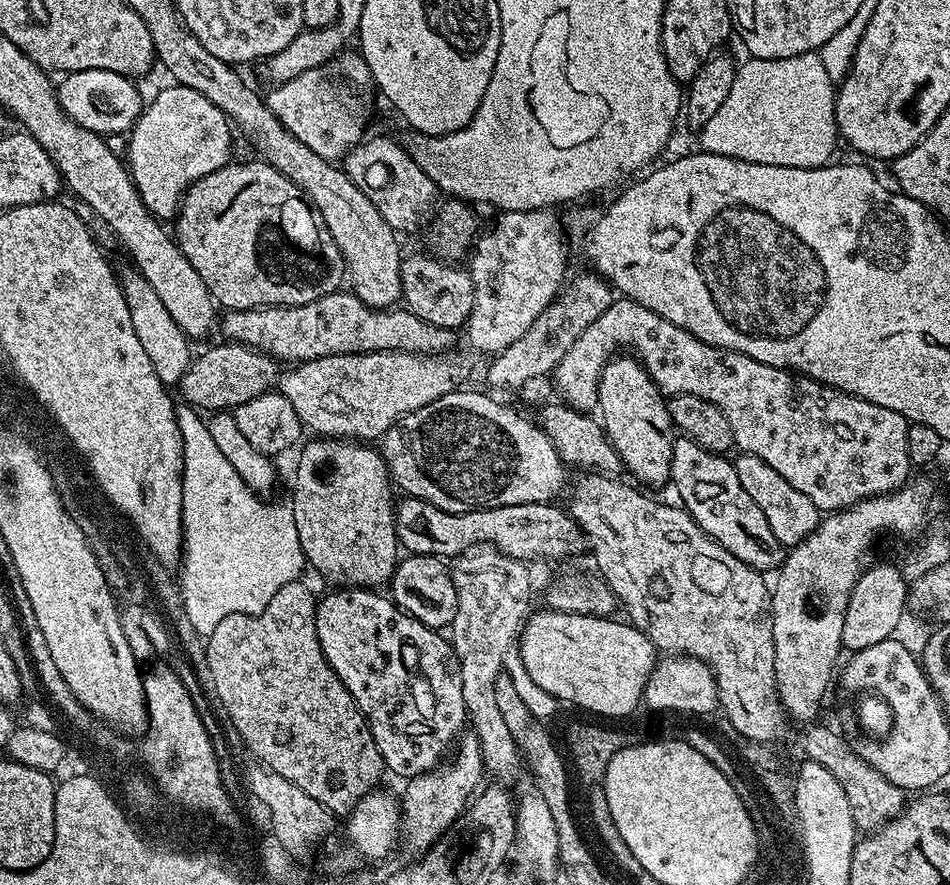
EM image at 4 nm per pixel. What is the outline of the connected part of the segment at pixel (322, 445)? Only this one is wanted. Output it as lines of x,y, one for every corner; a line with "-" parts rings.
351,438
312,439
316,440
299,449
300,461
296,464
296,481
292,484
290,497
294,526
298,526
298,542
304,551
307,567
325,576
332,586
379,589
379,584
387,585
391,581
398,563
397,505
394,500
392,504
394,485
383,455
367,443

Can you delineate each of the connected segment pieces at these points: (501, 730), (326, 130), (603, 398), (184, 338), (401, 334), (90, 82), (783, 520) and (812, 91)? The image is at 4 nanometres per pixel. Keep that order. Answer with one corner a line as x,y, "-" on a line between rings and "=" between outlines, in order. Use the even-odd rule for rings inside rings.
481,546
473,551
455,557
451,565
452,581
456,587
458,606
450,625
450,643
462,670
462,702
467,723
478,738
482,750
482,762
485,773
505,785
512,783
520,776
522,757
519,746
506,728
505,719
494,702
494,682
498,674
504,671
504,659
513,651
518,637
524,627
524,621
530,615
532,604
532,576
528,573
529,565
523,560
515,560
491,546
=
345,50
323,68
306,70
306,74
298,74
298,78
290,78
290,82
275,85
271,89
273,92
267,93
266,99
272,113
279,118
282,126
286,126
286,130
290,130
290,134
298,142
314,150
314,154
318,154
323,160
340,162
348,155
349,150
365,139
364,127
368,124
368,100
360,95
367,88
372,87
370,66
366,66
363,56
359,51
=
620,354
612,359
600,375
600,385
596,388
596,404
598,409
600,408
598,419
604,426
604,433
614,446
621,465
626,469
626,472
628,468
629,474
633,476
631,479
633,481
641,480
641,482
636,482
641,485
649,484
652,488
660,488
663,484
667,485
670,480
674,429
668,413
666,397
657,384
652,381
643,364
628,354
=
129,270
125,276
119,277
119,282
120,289
124,291
126,306
130,308
130,322
134,322
134,334
138,334
142,350
146,350
147,356
150,357
150,366
154,366
154,374
158,374
158,378
166,386
179,385
182,374
186,374
194,359
189,336
174,322
174,318
162,306
161,299
144,276
=
351,290
331,292
314,302
302,306
282,306
281,308
251,308
250,310
228,310
219,317
218,332
225,341
244,344
256,352
264,352
277,362
303,362
314,358
326,358
338,354
355,352
418,352
421,356
448,354
456,344
457,329
431,325
416,317
404,306
393,306
387,310
371,308
360,301
=
82,70
69,72
63,77
61,84
55,85
56,101
62,106
64,113
78,126
106,137
116,133
128,134
136,124
140,113
146,105
145,98
135,88
133,81
122,74
114,74
110,70
=
740,454
737,457
734,463
738,482
742,482
742,490
746,490
746,494
750,494
750,498
754,498
755,504
761,508
774,538
778,538
778,542
783,544
785,549
795,548
820,525
822,514
814,506
814,502
806,498
806,494
794,490
794,486
790,486
790,482
786,482
786,478
778,474
778,470
762,462
762,458
754,458
747,454
=
819,52
798,54
794,58
775,61
776,72
756,72
753,76
737,74
734,86
726,102
706,126
699,129
699,147
710,154
722,154
735,160
745,160
766,166
786,166
787,168
822,168
833,159
832,151
838,144
836,126
836,93
834,82
825,67

